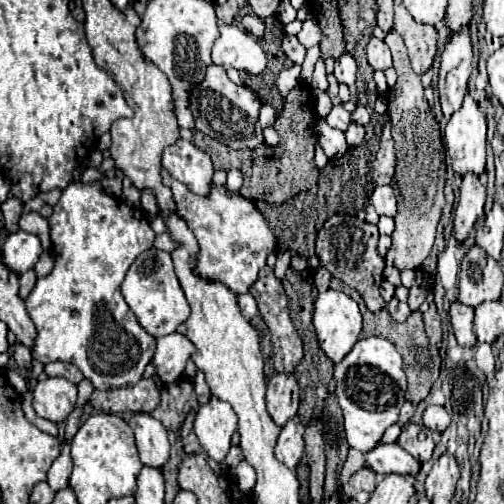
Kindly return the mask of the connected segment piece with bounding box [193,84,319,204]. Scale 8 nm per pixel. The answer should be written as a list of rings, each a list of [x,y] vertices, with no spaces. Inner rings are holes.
[[[305,84],[295,86],[285,96],[283,112],[275,120],[275,132],[281,136],[281,142],[277,148],[271,148],[263,143],[263,146],[259,146],[257,150],[231,150],[229,146],[223,146],[215,142],[213,138],[207,138],[199,130],[193,130],[193,142],[195,146],[211,154],[215,170],[239,168],[243,172],[245,184],[241,186],[239,192],[245,198],[255,200],[255,202],[265,200],[273,204],[283,204],[295,194],[317,186],[317,176],[319,176],[319,170],[313,164],[313,152],[315,152],[315,142],[317,142],[317,132],[315,132],[315,122],[313,122],[313,98]]]

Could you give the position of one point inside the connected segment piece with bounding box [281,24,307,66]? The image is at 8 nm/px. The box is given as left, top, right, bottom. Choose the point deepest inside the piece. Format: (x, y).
(291, 47)

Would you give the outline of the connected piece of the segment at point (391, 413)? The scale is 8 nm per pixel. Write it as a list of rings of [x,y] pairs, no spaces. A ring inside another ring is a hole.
[[[361,338],[353,350],[335,364],[335,394],[345,418],[345,434],[351,448],[369,452],[379,444],[383,432],[397,422],[405,402],[407,378],[397,348],[385,338]]]

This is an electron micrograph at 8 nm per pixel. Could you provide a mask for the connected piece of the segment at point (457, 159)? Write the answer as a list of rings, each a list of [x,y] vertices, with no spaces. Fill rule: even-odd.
[[[465,94],[461,110],[449,118],[443,138],[455,174],[481,174],[485,170],[485,134],[485,114],[477,102]]]

